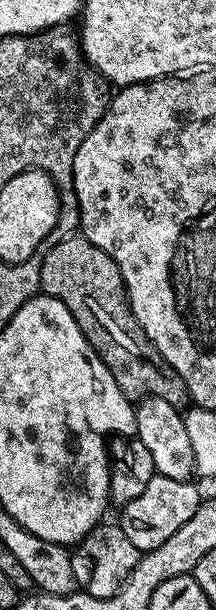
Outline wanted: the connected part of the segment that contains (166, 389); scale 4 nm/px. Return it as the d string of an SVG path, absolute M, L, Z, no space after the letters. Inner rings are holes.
M83 236L65 238L61 243L56 244L43 260L41 290L53 298L63 300L63 304L67 304L67 312L71 312L71 316L93 312L93 322L97 328L91 328L91 332L87 335L87 340L91 345L101 344L103 348L98 348L98 350L109 350L113 354L111 358L119 358L117 354L123 354L123 358L131 358L131 360L135 358L133 362L111 362L119 372L123 372L121 376L115 376L115 380L129 399L139 400L139 390L149 388L149 384L141 384L143 366L147 364L147 368L149 366L161 368L157 372L159 376L157 376L155 384L151 384L151 386L155 386L153 392L159 392L159 398L168 402L175 400L175 407L181 408L186 405L189 393L183 380L178 374L171 374L167 368L163 368L163 356L155 356L156 349L147 341L139 320L133 319L133 313L129 307L129 297L123 284L123 276L115 264L115 260L111 260L111 256L107 256L107 252L95 248L95 244L91 244ZM122 322L127 322L131 327L131 336L118 329Z

